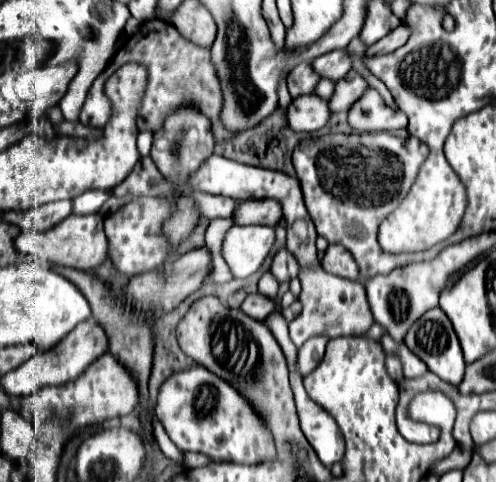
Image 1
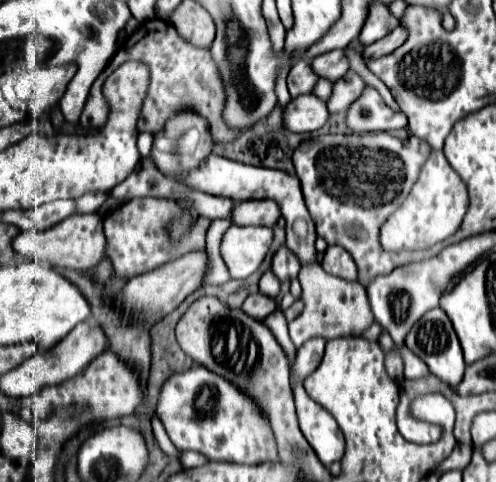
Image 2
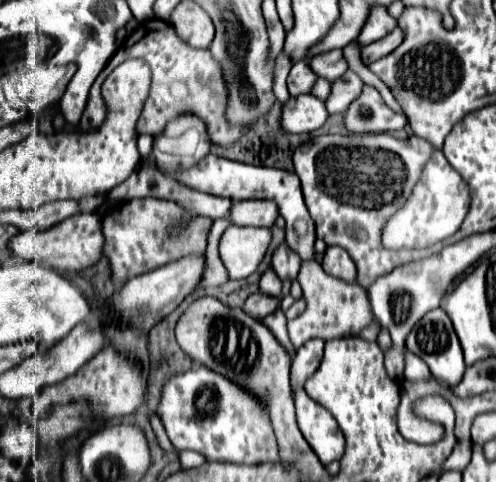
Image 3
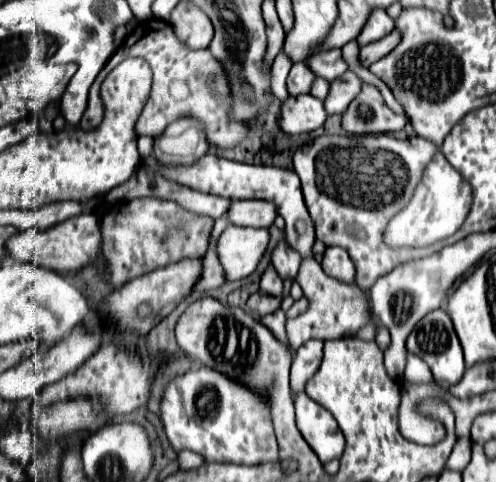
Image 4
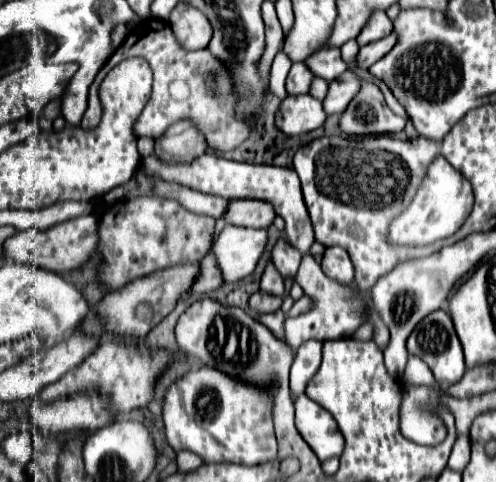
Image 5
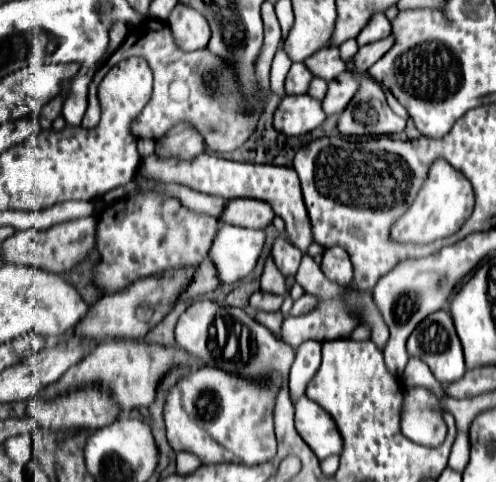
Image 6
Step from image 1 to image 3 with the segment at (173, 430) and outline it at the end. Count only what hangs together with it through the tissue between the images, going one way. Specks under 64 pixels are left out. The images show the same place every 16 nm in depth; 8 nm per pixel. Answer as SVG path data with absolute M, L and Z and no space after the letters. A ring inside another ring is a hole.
M194 366L168 380L162 388L158 416L178 452L194 450L208 456L208 462L262 464L278 460L276 438L268 412L254 396L204 366Z

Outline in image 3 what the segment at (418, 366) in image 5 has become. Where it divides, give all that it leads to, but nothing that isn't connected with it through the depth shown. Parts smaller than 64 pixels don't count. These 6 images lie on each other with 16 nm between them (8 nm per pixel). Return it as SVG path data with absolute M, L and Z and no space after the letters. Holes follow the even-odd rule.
M408 352L408 372L404 372L406 380L424 380L424 376L430 376L428 366L424 360L416 358L412 352Z

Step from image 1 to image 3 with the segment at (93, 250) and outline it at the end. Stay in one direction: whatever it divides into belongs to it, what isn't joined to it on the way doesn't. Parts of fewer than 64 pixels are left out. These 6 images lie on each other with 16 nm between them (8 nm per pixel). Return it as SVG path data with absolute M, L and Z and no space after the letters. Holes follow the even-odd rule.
M76 214L44 232L32 228L32 230L16 234L10 240L10 248L14 256L20 256L22 260L36 260L36 262L46 262L52 268L82 272L94 266L104 256L102 220L98 214Z

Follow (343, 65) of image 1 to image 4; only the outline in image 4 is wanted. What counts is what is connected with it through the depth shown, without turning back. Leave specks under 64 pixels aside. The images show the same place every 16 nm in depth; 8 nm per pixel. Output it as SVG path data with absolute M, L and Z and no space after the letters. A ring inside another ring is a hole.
M336 48L314 54L312 58L308 58L308 66L316 76L326 78L328 82L336 80L348 70L348 64L342 58L342 50L336 50Z

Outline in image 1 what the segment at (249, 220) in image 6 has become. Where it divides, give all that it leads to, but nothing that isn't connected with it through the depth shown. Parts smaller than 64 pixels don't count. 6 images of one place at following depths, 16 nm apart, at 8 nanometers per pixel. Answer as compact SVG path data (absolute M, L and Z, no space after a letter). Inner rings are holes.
M274 198L246 200L236 210L236 224L266 224L276 226L282 218L282 204Z

